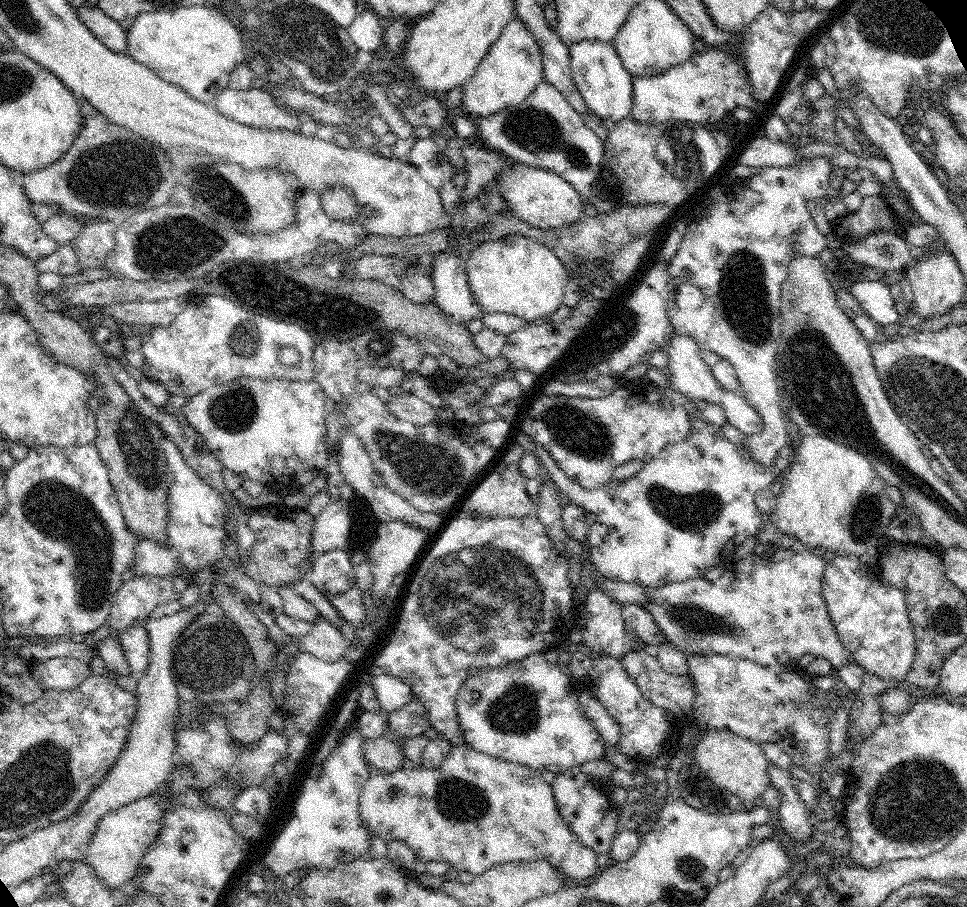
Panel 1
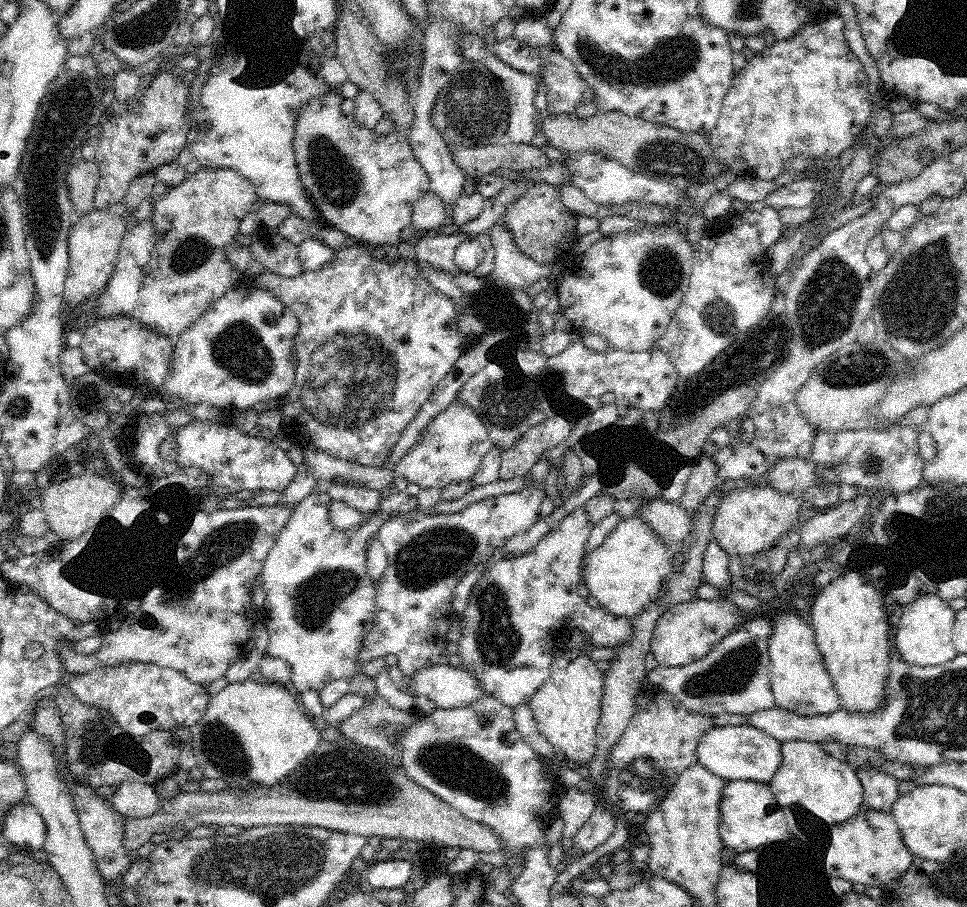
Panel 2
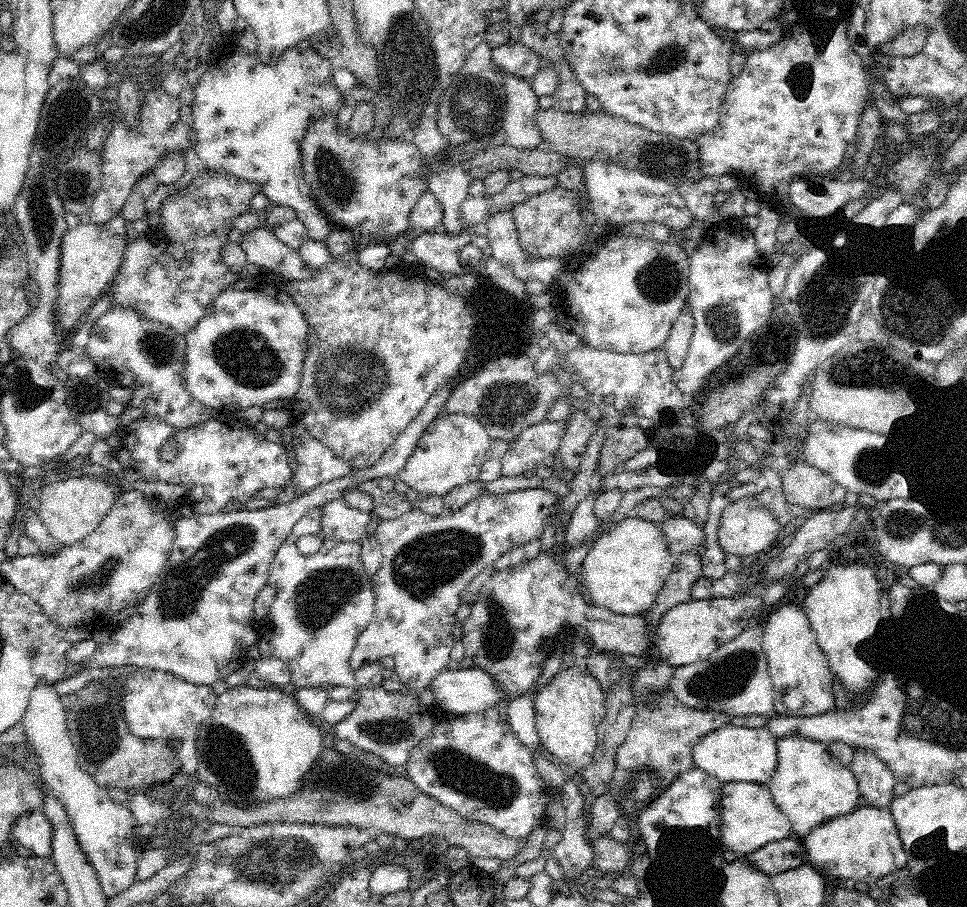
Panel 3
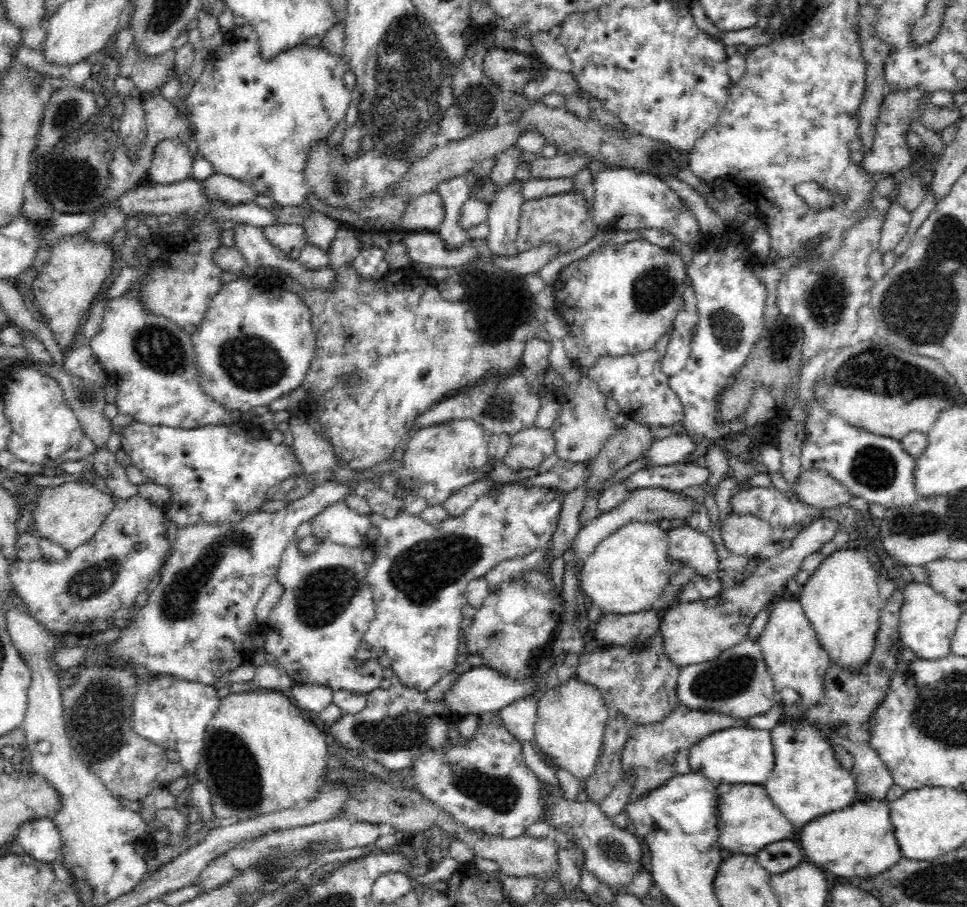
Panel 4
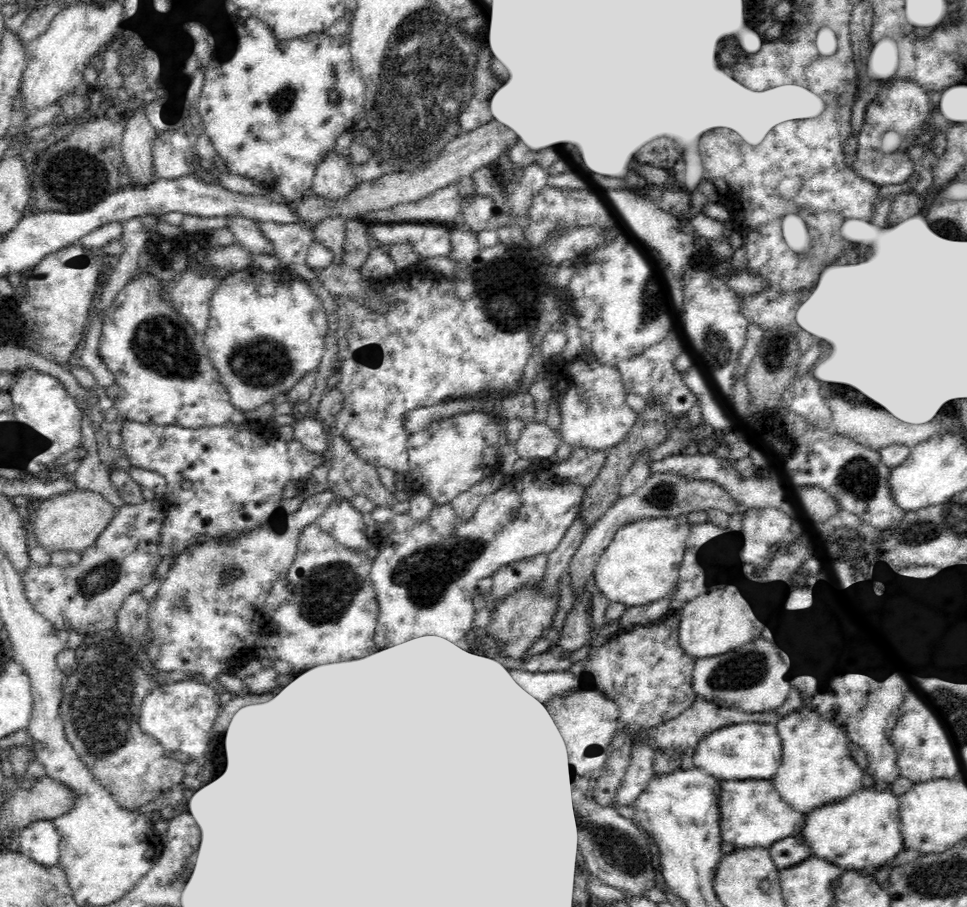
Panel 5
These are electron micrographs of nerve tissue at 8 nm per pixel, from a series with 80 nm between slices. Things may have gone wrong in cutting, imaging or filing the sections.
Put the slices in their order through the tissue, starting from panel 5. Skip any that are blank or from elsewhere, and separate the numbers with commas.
5, 4, 3, 2, 1

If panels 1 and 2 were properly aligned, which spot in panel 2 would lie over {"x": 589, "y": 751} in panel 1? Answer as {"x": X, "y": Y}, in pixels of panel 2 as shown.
{"x": 167, "y": 385}

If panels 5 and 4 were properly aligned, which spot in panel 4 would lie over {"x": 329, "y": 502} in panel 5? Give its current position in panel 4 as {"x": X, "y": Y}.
{"x": 324, "y": 505}

